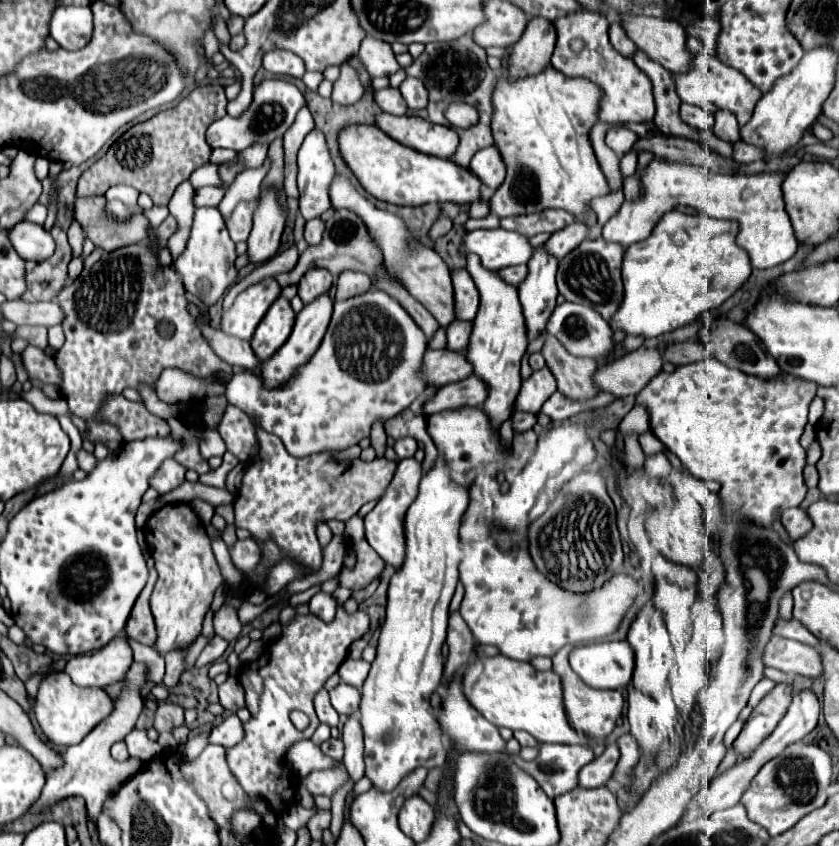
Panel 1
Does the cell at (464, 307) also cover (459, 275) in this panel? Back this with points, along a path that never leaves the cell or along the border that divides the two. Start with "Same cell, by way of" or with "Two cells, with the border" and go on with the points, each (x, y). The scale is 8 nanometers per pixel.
Same cell, by way of (462, 299)

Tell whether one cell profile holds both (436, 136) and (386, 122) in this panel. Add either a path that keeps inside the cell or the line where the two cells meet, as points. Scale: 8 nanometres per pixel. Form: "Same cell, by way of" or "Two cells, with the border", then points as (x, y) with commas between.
Same cell, by way of (421, 143), (412, 130)

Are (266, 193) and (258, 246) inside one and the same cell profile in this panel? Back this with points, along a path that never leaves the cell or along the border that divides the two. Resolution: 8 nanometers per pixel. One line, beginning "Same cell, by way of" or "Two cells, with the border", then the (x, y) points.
Same cell, by way of (256, 245)

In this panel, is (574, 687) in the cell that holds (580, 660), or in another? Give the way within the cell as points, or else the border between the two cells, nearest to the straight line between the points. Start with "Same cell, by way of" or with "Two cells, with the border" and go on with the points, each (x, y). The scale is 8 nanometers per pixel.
Two cells, with the border (574, 647), (568, 657), (569, 664), (575, 671), (575, 674), (578, 674), (585, 684), (601, 690), (620, 690)

